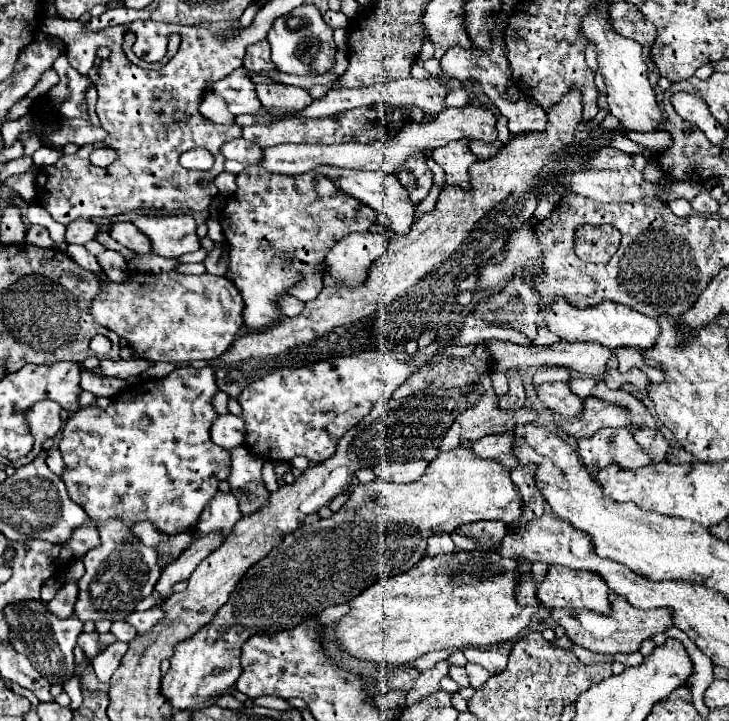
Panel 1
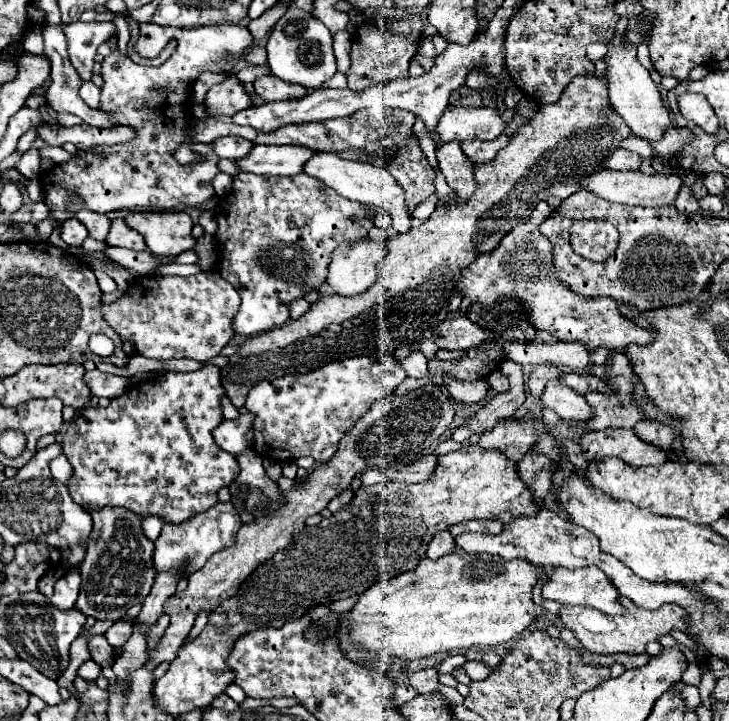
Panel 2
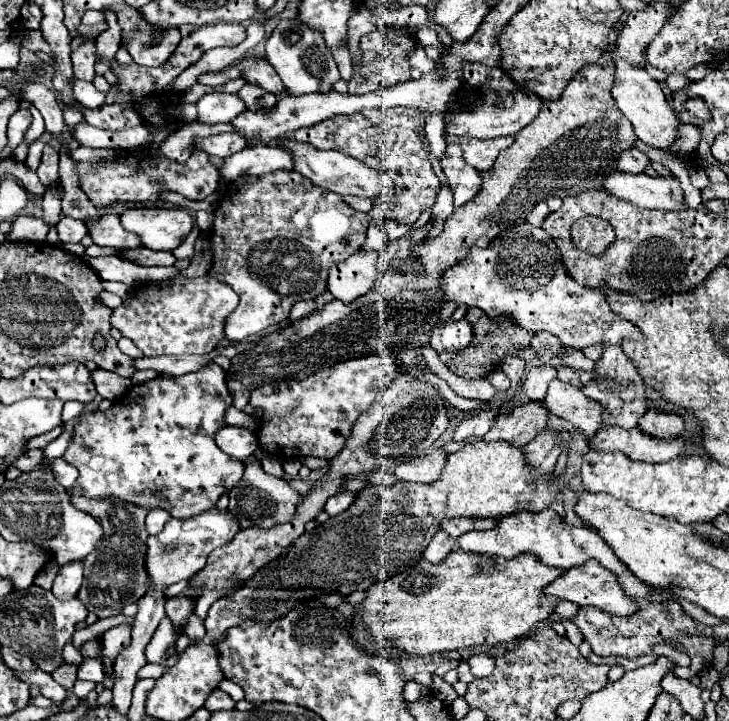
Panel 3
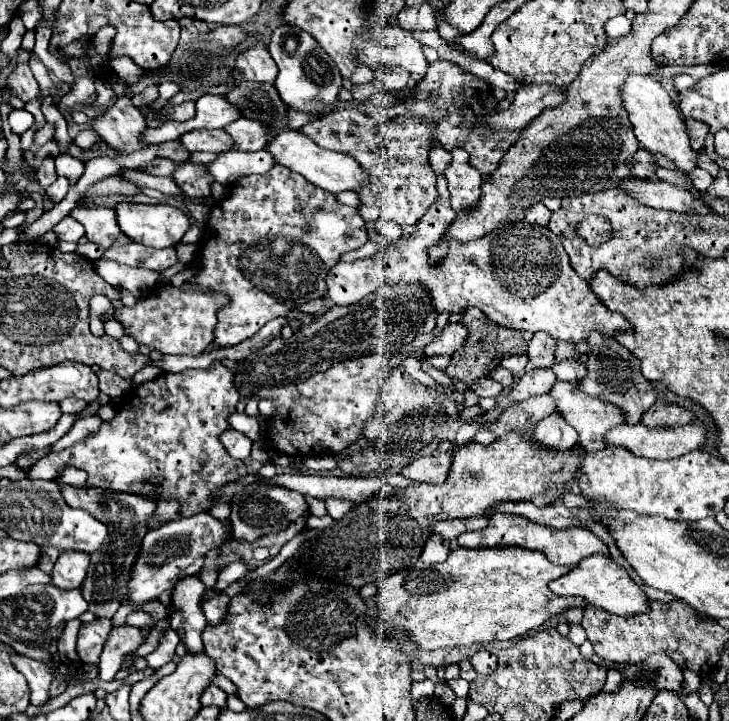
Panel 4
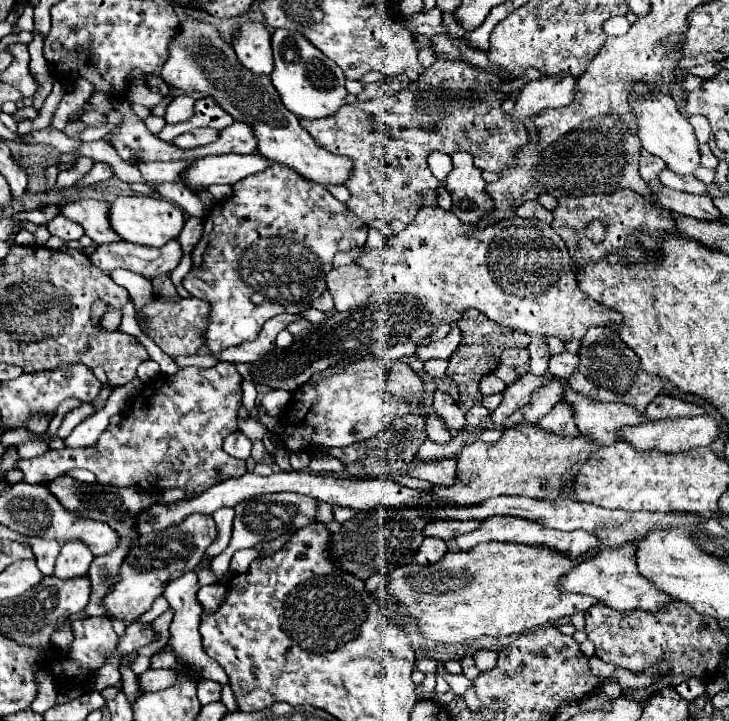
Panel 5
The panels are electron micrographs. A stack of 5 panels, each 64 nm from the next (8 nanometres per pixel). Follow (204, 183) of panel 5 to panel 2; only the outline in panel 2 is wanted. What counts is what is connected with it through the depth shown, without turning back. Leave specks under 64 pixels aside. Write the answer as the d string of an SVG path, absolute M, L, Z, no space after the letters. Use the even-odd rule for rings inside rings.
M254 144L252 150L244 158L234 160L234 164L238 172L292 176L292 174L302 172L302 166L310 158L310 154L316 154L316 152L308 150L306 146Z

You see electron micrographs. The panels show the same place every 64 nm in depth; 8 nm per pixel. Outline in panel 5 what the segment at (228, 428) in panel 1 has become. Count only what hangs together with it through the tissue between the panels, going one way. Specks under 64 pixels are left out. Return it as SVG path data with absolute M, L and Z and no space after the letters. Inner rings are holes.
M242 432L230 434L224 440L224 452L228 452L230 456L234 456L238 460L246 460L250 456L250 450L252 450L252 442Z

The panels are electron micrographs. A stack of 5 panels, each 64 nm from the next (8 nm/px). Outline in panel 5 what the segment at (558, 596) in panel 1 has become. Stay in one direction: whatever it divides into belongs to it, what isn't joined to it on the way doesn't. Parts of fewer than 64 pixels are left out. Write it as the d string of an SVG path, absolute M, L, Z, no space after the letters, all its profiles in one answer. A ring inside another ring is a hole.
M622 544L618 548L602 546L594 558L580 562L572 570L572 574L564 576L560 580L560 588L568 590L568 592L580 592L580 594L594 596L602 604L606 604L614 610L620 610L620 612L628 612L628 610L636 610L636 608L648 610L648 612L662 610L664 606L668 606L672 602L672 598L638 572L636 548L638 548L636 544Z

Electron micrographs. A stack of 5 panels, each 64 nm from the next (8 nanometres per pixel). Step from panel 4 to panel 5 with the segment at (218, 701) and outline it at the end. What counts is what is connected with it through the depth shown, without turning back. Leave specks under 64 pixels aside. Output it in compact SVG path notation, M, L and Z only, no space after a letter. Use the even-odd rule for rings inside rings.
M198 678L198 698L200 698L200 702L202 704L210 704L210 702L214 702L214 700L220 700L220 690L222 690L222 686L218 684L218 682L214 682L214 680L206 680L206 678Z

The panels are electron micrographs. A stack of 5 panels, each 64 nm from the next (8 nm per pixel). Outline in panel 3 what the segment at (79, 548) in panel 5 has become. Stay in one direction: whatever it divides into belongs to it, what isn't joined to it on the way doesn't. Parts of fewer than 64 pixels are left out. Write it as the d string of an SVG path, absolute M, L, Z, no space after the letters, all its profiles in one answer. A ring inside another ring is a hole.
M82 560L66 562L58 570L58 576L52 584L52 592L56 594L56 598L64 598L64 600L74 598L78 594L82 578L84 578L84 562Z

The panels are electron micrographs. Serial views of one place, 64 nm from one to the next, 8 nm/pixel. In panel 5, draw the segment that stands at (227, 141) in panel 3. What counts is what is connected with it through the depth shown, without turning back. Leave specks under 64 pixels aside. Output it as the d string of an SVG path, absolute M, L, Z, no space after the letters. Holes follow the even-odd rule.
M200 128L200 130L194 130L194 132L186 132L186 134L180 134L174 144L180 146L180 148L196 148L196 146L206 146L208 142L214 142L218 138L218 132L216 130L208 130L208 128Z

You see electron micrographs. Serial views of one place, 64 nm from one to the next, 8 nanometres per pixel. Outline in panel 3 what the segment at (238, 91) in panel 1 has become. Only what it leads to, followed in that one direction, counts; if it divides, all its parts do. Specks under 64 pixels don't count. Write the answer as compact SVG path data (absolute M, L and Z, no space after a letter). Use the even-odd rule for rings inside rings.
M206 94L200 102L198 102L198 120L200 124L224 124L224 122L232 122L232 118L236 118L238 114L246 112L244 102L240 102L240 98L236 98L236 94Z

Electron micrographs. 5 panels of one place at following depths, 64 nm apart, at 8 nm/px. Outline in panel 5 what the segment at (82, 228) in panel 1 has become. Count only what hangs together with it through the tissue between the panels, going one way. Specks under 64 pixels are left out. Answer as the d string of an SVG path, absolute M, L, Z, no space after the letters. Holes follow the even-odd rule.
M58 214L54 220L50 220L50 222L46 224L46 228L48 228L48 232L50 232L52 236L58 236L58 238L62 238L62 240L78 240L78 238L84 234L84 230L82 230L80 224L76 224L76 222L72 222L72 220L64 218L62 214Z

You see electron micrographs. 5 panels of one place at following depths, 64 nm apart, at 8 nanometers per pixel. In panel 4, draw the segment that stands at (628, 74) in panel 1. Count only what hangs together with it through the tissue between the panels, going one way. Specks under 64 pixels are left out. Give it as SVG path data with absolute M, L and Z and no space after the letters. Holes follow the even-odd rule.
M630 76L622 86L622 102L628 112L628 118L634 126L634 134L642 148L650 150L652 154L658 152L666 158L670 158L680 172L692 172L698 162L698 154L690 146L688 126L684 118L680 116L678 108L672 104L668 92L660 86L658 80L650 76Z

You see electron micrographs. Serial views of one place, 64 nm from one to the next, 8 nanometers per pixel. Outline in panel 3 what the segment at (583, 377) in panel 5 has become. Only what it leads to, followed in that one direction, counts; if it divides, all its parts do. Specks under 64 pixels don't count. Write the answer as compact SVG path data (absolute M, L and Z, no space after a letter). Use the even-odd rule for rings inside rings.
M604 344L604 350L602 350L600 360L596 362L594 374L596 374L596 378L590 380L582 388L582 392L588 398L598 400L608 410L608 424L636 428L638 418L648 410L648 396L646 396L646 384L640 378L640 374L636 372L636 366L632 364L632 360L624 354L624 350L620 346Z

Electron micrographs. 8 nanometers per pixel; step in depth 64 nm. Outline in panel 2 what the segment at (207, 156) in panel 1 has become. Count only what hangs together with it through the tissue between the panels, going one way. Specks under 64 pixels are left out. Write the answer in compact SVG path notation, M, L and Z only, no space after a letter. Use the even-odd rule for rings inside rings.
M386 106L360 108L356 114L352 114L348 118L334 118L334 120L300 124L300 126L284 126L284 128L276 130L276 134L260 134L258 130L252 130L248 126L226 124L226 122L218 122L218 120L216 122L200 120L194 126L188 128L186 140L172 154L182 165L202 160L201 155L192 152L192 144L196 144L196 142L206 142L208 144L208 142L214 142L214 138L226 136L226 134L238 134L238 136L242 136L242 138L246 138L246 140L250 140L254 144L296 144L296 146L306 146L310 150L328 150L328 152L360 150L370 158L370 162L374 166L380 166L380 168L388 170L396 178L396 182L404 188L408 214L412 216L416 206L436 192L436 188L434 188L436 173L432 170L422 150L420 150L420 146L416 146L416 140L412 136L414 122L416 122L416 116L412 112L400 110L400 108L386 108Z

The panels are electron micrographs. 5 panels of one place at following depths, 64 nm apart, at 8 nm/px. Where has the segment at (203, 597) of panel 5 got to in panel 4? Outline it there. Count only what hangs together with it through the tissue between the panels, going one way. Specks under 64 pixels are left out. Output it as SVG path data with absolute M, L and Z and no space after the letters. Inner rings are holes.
M213 589L207 590L206 593L216 594L213 598L205 600L202 604L203 613L208 624L215 626L221 622L224 614L226 614L231 598Z

